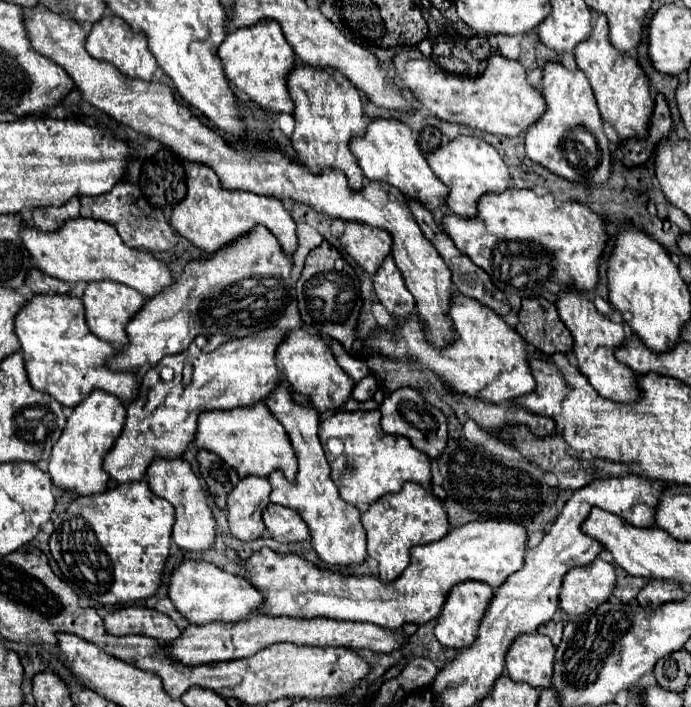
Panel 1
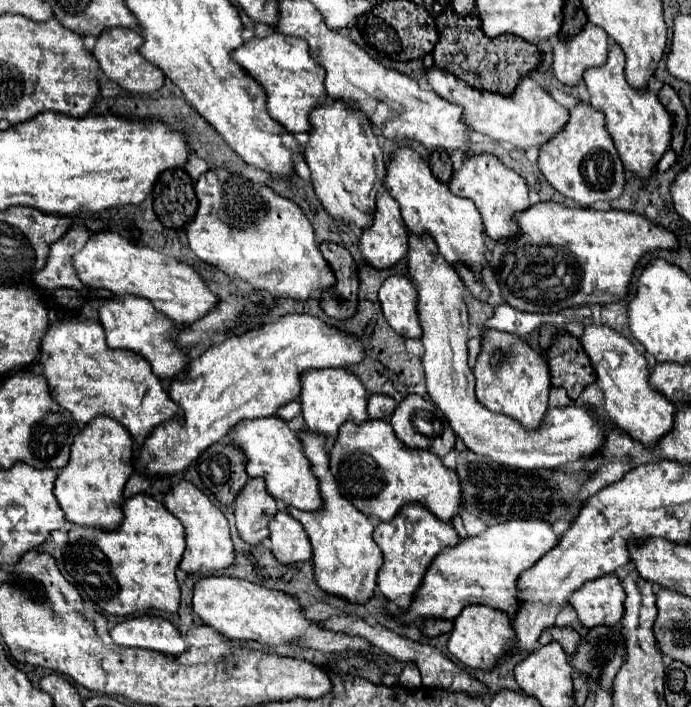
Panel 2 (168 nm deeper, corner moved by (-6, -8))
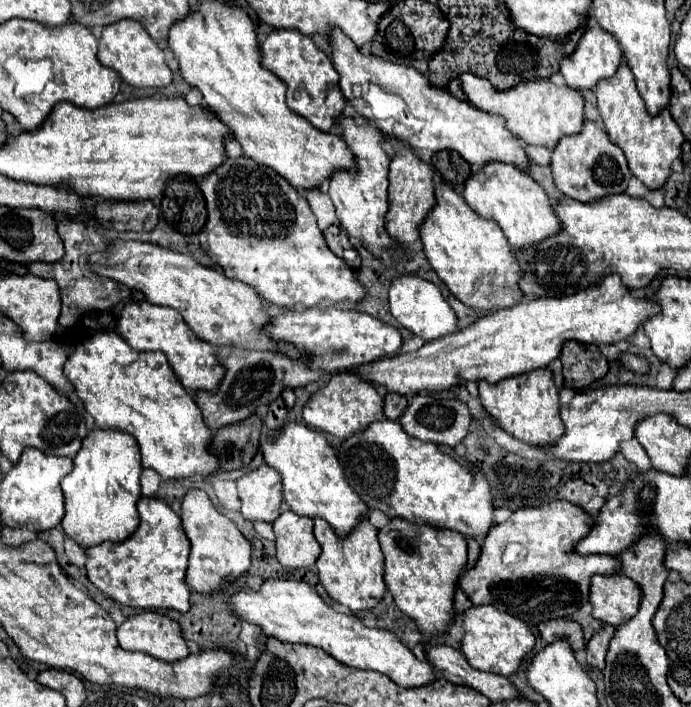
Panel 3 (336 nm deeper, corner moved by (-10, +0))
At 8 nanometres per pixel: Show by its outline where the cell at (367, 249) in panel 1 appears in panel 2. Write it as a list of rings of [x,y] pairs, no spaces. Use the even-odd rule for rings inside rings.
[[[384,192],[376,202],[372,224],[362,232],[360,254],[370,266],[378,270],[388,270],[402,256],[406,256],[406,244],[408,232],[400,216],[398,204],[390,198],[388,192]]]

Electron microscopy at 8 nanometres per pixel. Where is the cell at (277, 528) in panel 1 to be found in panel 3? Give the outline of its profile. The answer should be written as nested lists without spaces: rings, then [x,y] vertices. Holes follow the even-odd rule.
[[[292,510],[282,512],[274,522],[278,562],[288,568],[312,568],[320,556],[320,544],[314,538],[314,520],[298,516]]]

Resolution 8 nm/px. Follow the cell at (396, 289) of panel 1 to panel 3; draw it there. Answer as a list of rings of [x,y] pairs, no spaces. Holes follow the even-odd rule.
[[[404,274],[404,276],[398,276],[392,280],[390,312],[400,322],[400,326],[410,330],[414,336],[424,338],[426,342],[442,338],[444,334],[452,334],[458,330],[458,318],[456,318],[454,310],[450,308],[450,304],[444,300],[438,286],[434,286],[432,282],[418,278],[418,276]]]

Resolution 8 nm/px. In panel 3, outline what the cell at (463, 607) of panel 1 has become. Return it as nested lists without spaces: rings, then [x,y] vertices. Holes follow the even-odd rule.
[[[472,606],[464,614],[464,632],[466,634],[462,640],[462,652],[466,654],[470,666],[476,670],[492,672],[500,676],[516,674],[522,660],[532,652],[536,644],[534,634],[522,620],[506,612],[500,612],[492,606]]]

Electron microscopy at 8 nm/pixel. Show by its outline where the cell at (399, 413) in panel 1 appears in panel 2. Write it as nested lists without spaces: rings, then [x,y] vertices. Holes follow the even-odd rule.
[[[410,394],[406,396],[394,410],[392,418],[390,418],[390,424],[394,428],[394,434],[396,438],[406,444],[408,448],[424,448],[436,456],[446,456],[452,448],[454,448],[454,442],[456,442],[456,434],[452,430],[452,426],[448,424],[446,416],[440,412],[440,408],[436,408],[434,402],[428,402],[424,400],[422,396],[418,394]]]

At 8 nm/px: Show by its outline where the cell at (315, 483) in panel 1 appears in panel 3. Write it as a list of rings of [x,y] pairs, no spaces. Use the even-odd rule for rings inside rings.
[[[314,520],[314,536],[322,546],[322,554],[316,562],[320,584],[334,602],[344,604],[352,612],[372,610],[386,592],[384,554],[380,550],[376,534],[376,528],[368,520],[362,520],[358,528],[354,528],[346,538],[336,536],[336,532],[326,520]]]

